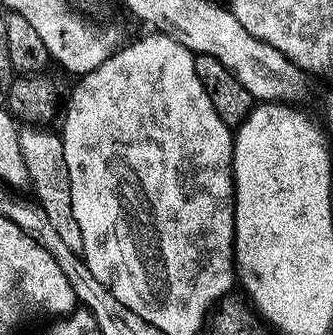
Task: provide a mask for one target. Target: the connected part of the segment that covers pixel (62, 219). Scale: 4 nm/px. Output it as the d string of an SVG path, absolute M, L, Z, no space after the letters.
M24 127L19 130L22 157L29 172L30 189L36 192L35 204L46 211L50 227L70 247L70 251L83 254L82 231L78 231L78 219L74 219L74 203L70 203L70 171L66 171L64 142L59 132L51 133L48 127Z

